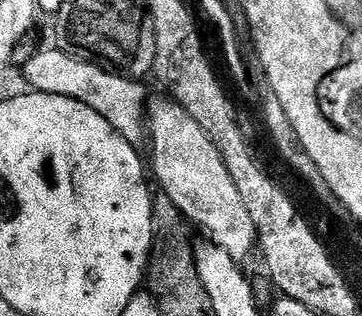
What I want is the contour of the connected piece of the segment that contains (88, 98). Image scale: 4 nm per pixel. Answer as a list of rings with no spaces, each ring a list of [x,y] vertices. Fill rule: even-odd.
[[[58,47],[43,49],[35,53],[27,61],[23,73],[32,90],[36,93],[49,95],[65,95],[65,99],[77,99],[85,103],[85,107],[93,107],[97,115],[101,115],[119,134],[136,147],[144,144],[149,133],[149,121],[145,114],[149,109],[149,96],[142,89],[138,80],[123,76],[122,73],[112,73],[88,61],[77,59],[63,52]]]

